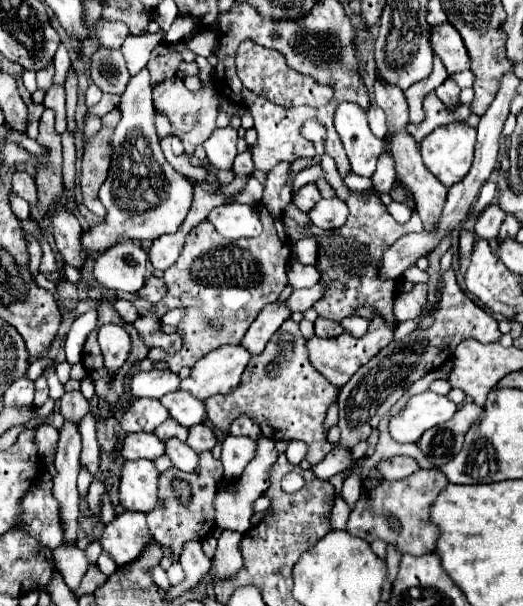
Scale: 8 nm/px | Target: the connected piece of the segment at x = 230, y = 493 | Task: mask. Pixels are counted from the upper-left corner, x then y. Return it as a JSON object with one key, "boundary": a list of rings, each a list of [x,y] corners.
{"boundary":[[[263,436],[259,440],[259,450],[257,450],[255,458],[247,464],[241,478],[237,478],[233,482],[233,488],[217,490],[217,496],[215,496],[215,524],[219,528],[235,530],[235,532],[241,532],[241,534],[245,534],[251,528],[253,504],[255,504],[257,498],[261,498],[267,492],[267,488],[269,488],[269,472],[271,472],[273,464],[277,462],[277,456],[279,456],[279,452],[275,448],[275,442],[271,438]]]}

